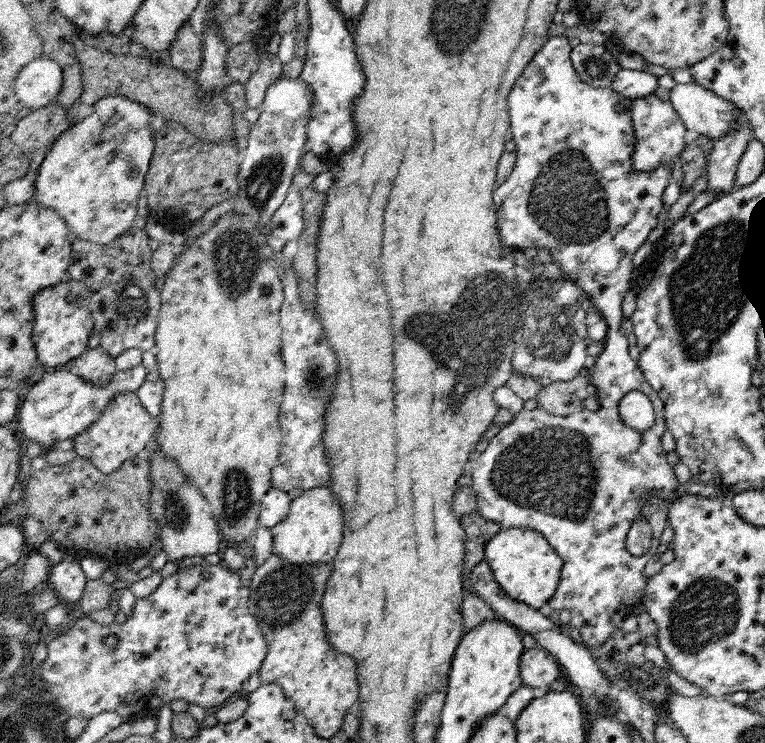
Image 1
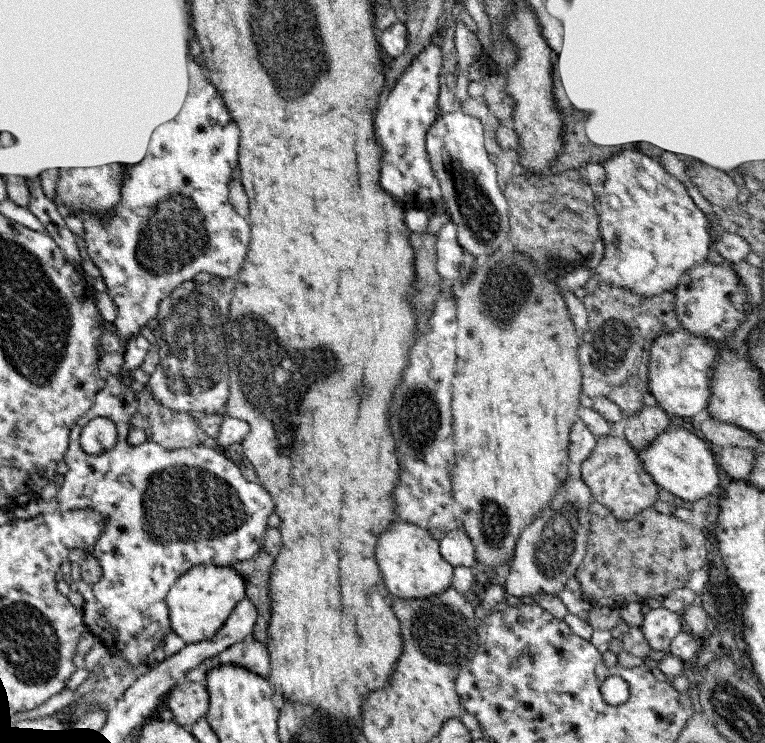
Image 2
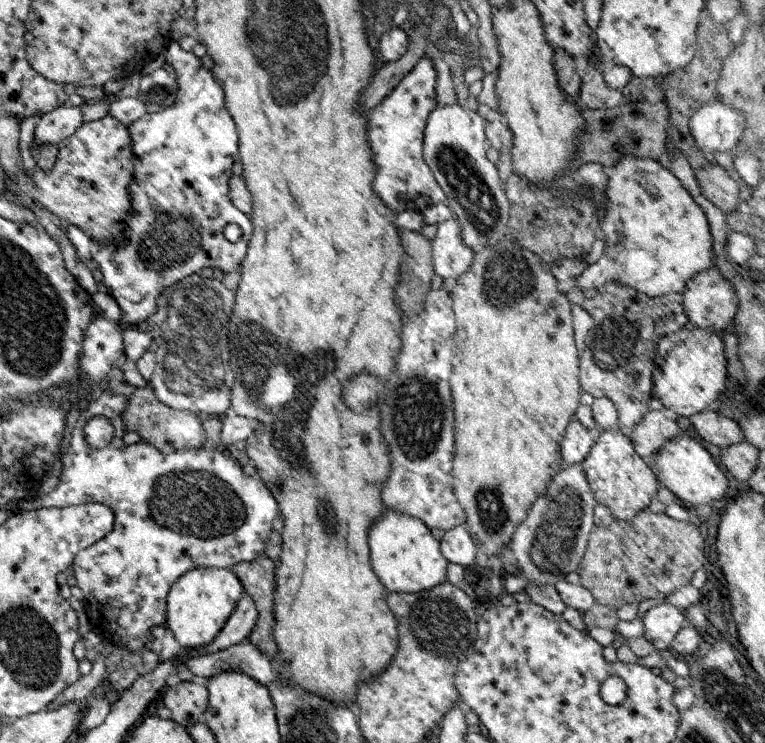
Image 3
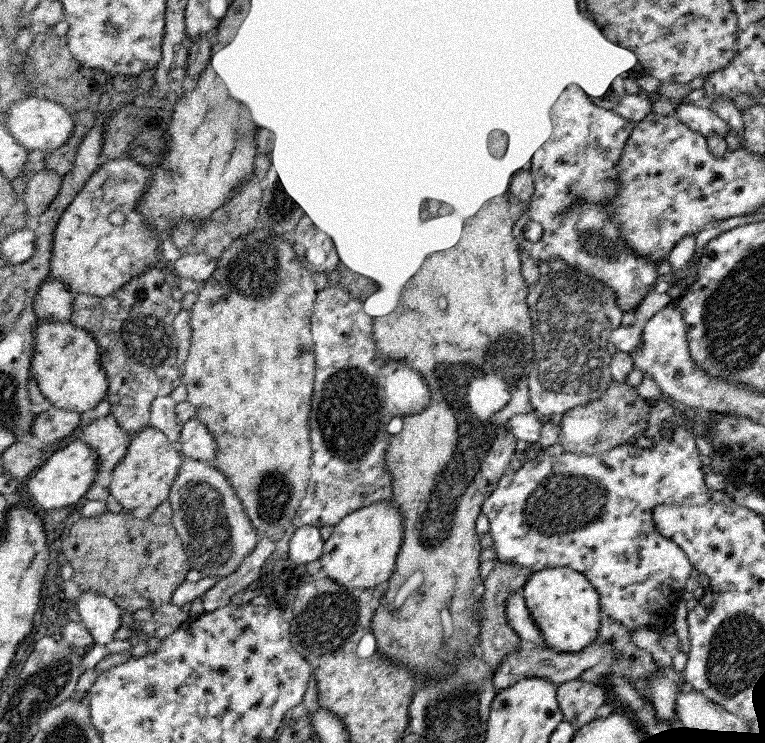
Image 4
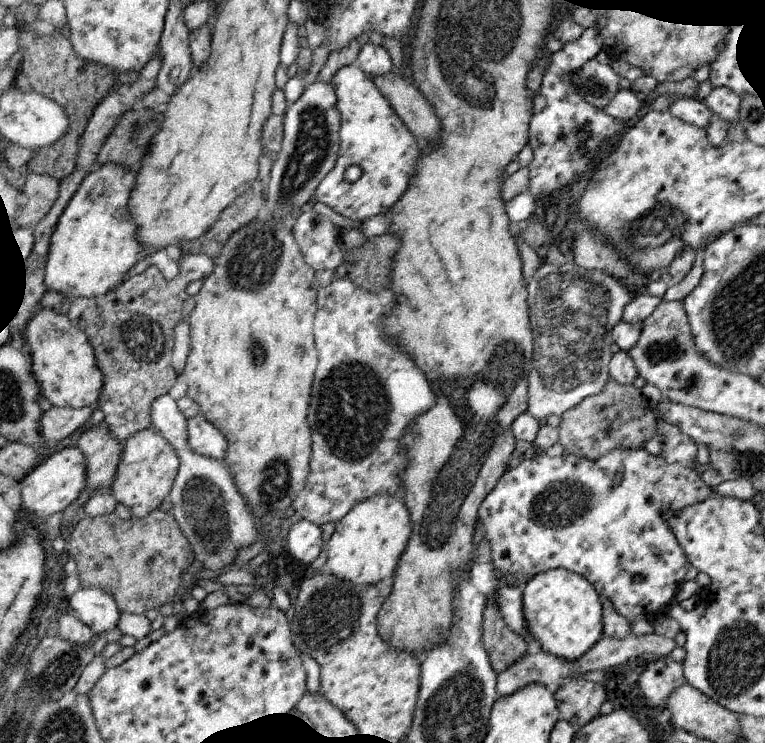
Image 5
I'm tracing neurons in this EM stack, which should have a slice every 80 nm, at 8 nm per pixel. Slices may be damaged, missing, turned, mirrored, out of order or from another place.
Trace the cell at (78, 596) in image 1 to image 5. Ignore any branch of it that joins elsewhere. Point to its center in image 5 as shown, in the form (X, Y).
(97, 608)

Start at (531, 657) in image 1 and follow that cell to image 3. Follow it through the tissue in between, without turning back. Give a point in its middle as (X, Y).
(187, 701)

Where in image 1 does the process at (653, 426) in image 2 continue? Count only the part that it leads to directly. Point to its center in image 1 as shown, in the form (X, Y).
(98, 366)

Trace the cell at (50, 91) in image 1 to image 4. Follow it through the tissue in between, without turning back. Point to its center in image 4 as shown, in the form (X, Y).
(44, 126)

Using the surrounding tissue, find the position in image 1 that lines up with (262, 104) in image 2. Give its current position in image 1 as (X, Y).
(485, 69)

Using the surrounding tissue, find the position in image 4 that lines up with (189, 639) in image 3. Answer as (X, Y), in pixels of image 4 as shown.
(575, 639)

